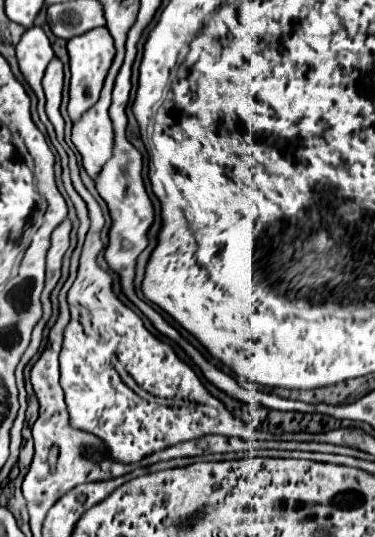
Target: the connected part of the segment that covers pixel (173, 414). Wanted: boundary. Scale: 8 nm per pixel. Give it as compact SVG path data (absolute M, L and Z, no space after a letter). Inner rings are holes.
M57 57L45 71L43 89L47 97L47 117L57 131L59 143L69 153L71 181L87 203L91 219L91 227L81 251L79 275L67 295L71 321L65 327L63 349L59 355L60 385L65 391L71 427L97 435L105 443L109 457L113 457L117 463L139 463L141 459L163 451L165 447L191 441L201 435L236 436L247 441L269 439L269 433L251 429L249 423L231 415L225 405L205 389L197 373L179 359L173 347L149 333L141 317L113 293L111 275L97 265L97 253L103 249L99 241L99 231L103 227L101 207L83 185L77 157L63 137L65 121L59 111L63 91L63 63ZM115 361L123 367L131 381L123 379L123 373L117 369ZM205 407L213 407L217 415L207 415Z

